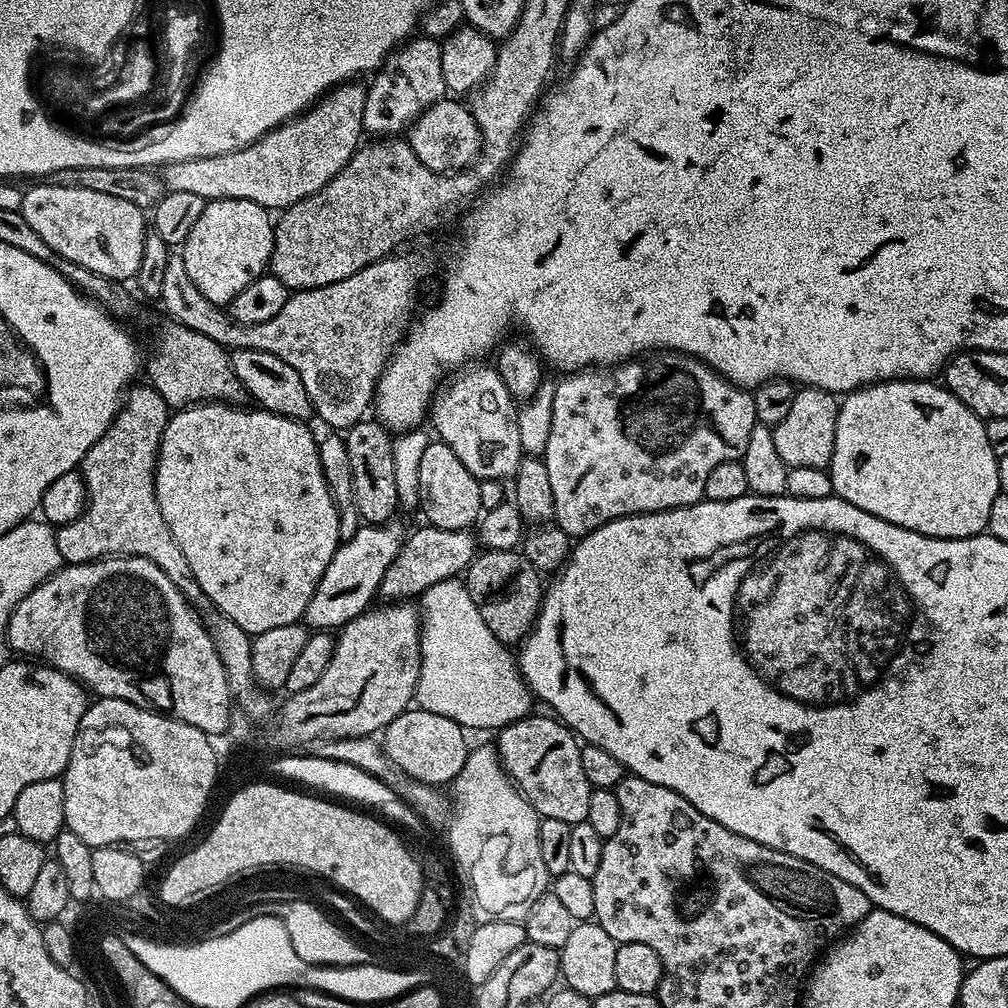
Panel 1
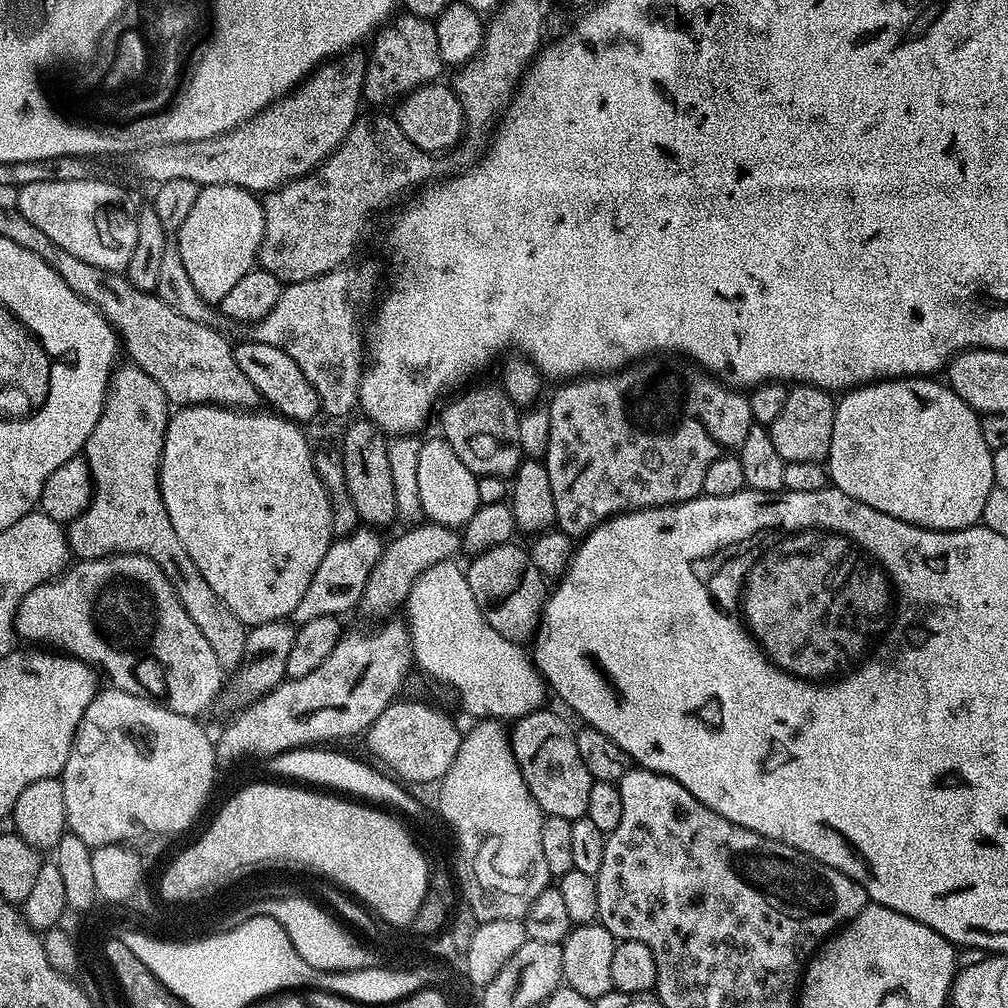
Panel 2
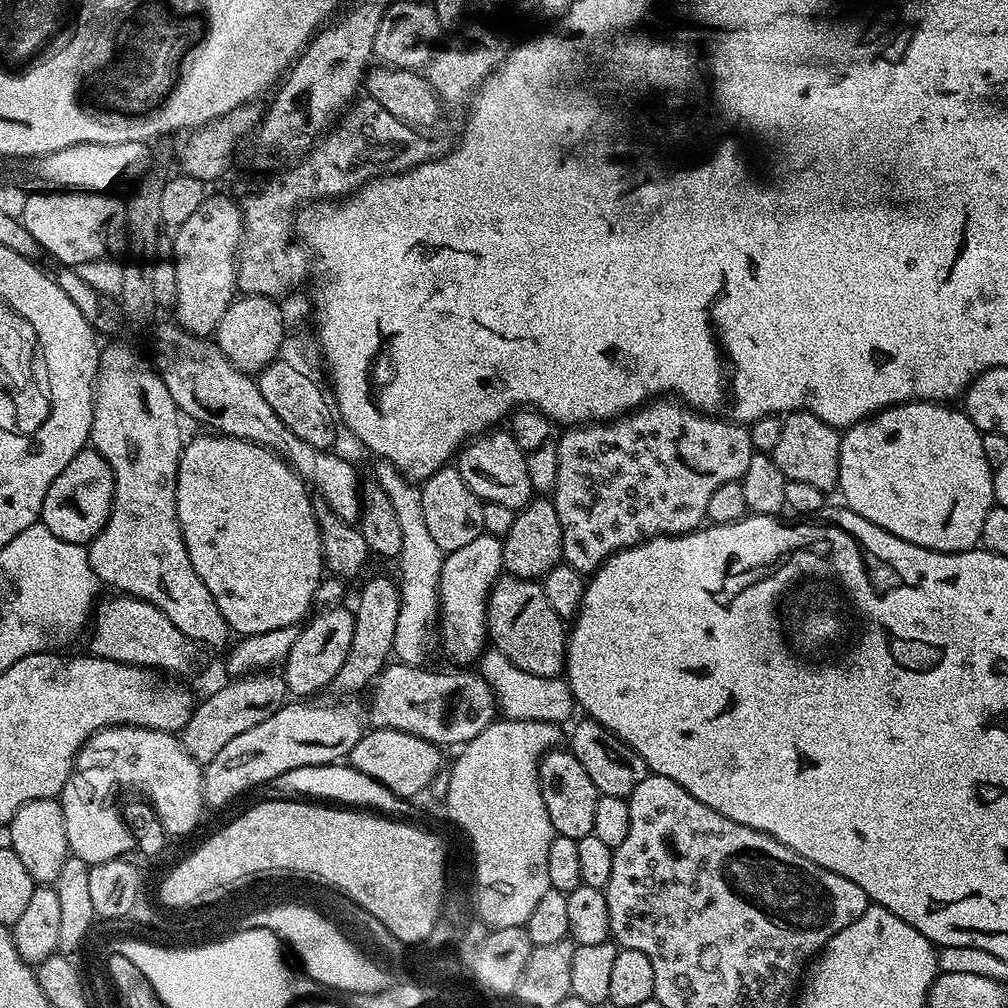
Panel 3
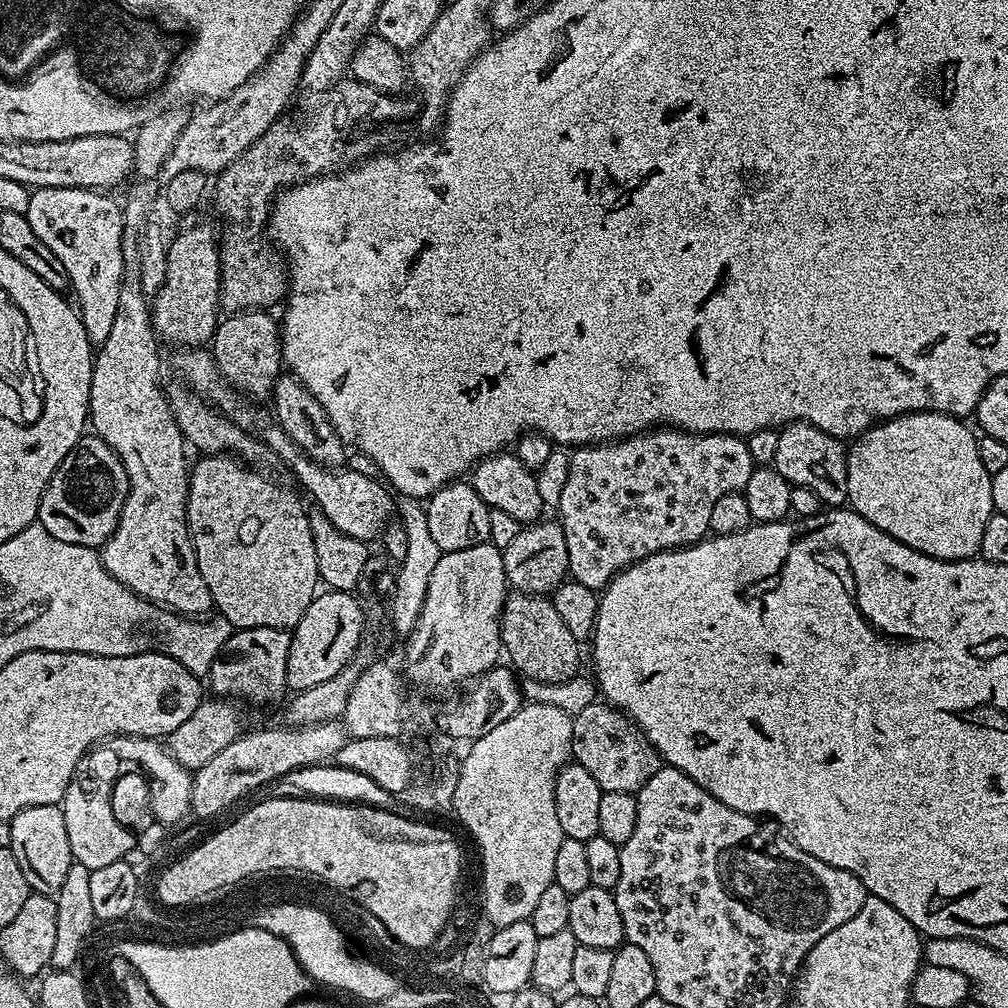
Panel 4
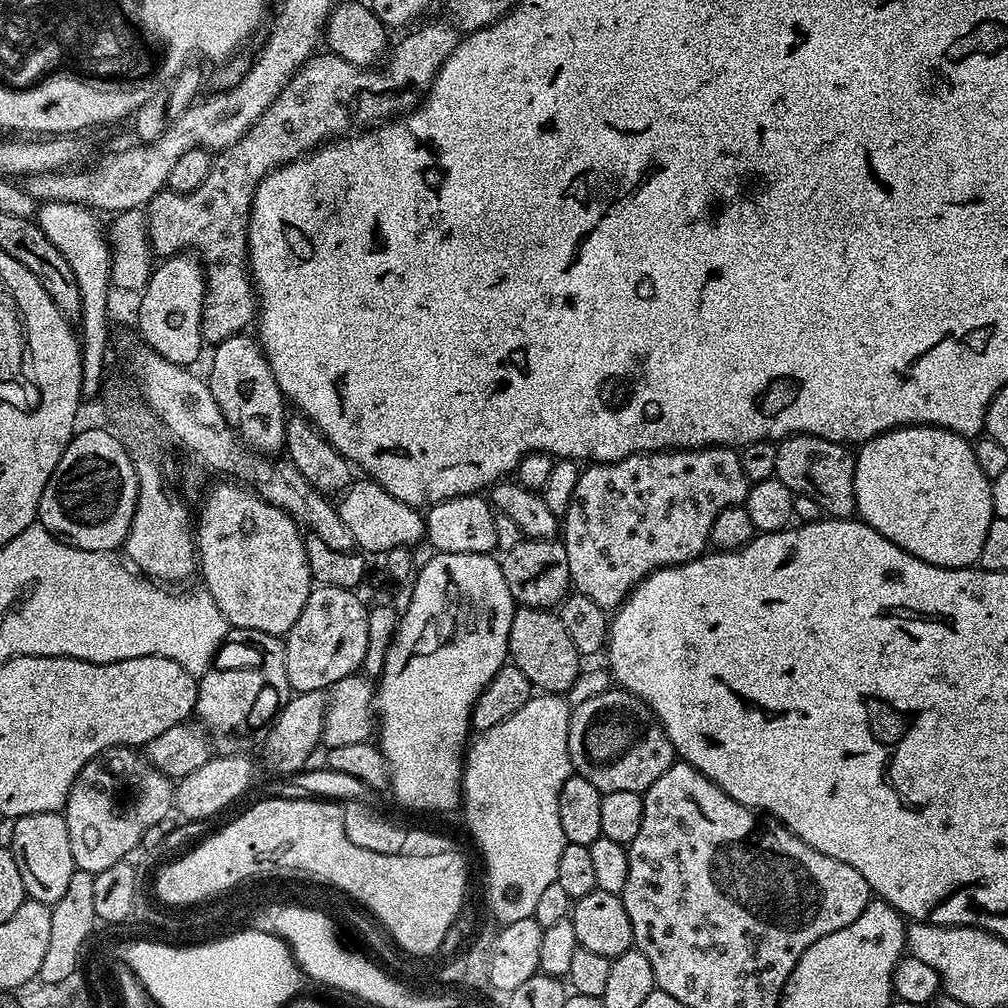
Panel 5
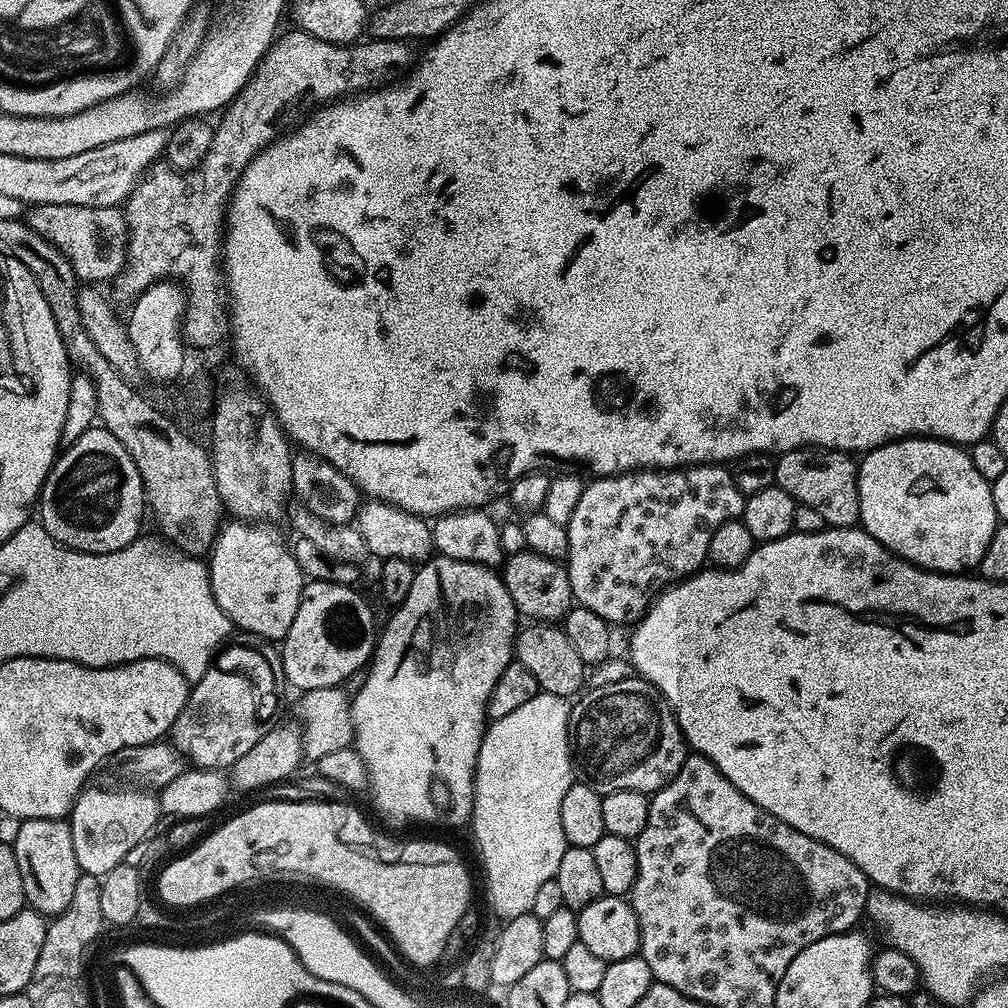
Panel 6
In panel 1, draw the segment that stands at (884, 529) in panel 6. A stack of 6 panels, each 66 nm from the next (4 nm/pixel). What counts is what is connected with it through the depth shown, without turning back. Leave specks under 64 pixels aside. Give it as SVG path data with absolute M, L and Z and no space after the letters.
M905 378L902 380L885 380L878 384L870 384L849 392L839 401L840 413L834 434L834 454L830 465L832 490L835 495L882 518L886 522L894 522L903 528L920 532L923 536L941 536L947 540L981 535L987 529L990 518L990 506L994 498L1001 495L1000 462L997 449L990 446L990 438L986 438L985 421L969 410L960 399L949 392L943 383L933 382L928 378Z

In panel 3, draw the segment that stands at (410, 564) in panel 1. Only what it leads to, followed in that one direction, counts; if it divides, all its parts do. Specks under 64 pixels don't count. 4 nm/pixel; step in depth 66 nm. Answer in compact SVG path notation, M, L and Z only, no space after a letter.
M376 576L364 584L360 592L360 601L354 604L354 642L350 646L350 654L346 654L346 662L342 662L342 670L330 685L340 698L350 698L355 691L371 685L379 676L385 664L389 663L392 643L401 631L398 626L398 610L400 609L400 585L388 576Z

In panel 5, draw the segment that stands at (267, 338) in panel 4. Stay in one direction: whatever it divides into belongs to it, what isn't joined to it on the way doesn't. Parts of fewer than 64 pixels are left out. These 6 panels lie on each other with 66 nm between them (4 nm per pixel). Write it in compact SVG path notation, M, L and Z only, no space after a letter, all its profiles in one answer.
M235 334L211 349L212 369L206 373L208 389L218 402L218 410L226 422L235 428L249 448L265 454L276 454L285 447L284 426L286 401L270 370L260 341L255 335Z

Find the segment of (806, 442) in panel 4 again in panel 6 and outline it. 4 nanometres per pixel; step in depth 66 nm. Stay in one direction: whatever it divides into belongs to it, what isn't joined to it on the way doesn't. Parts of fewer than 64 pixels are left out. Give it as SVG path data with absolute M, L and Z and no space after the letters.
M795 448L775 457L775 487L786 490L797 505L805 504L822 514L825 525L833 528L854 528L860 524L858 498L858 464L847 452L833 448Z

